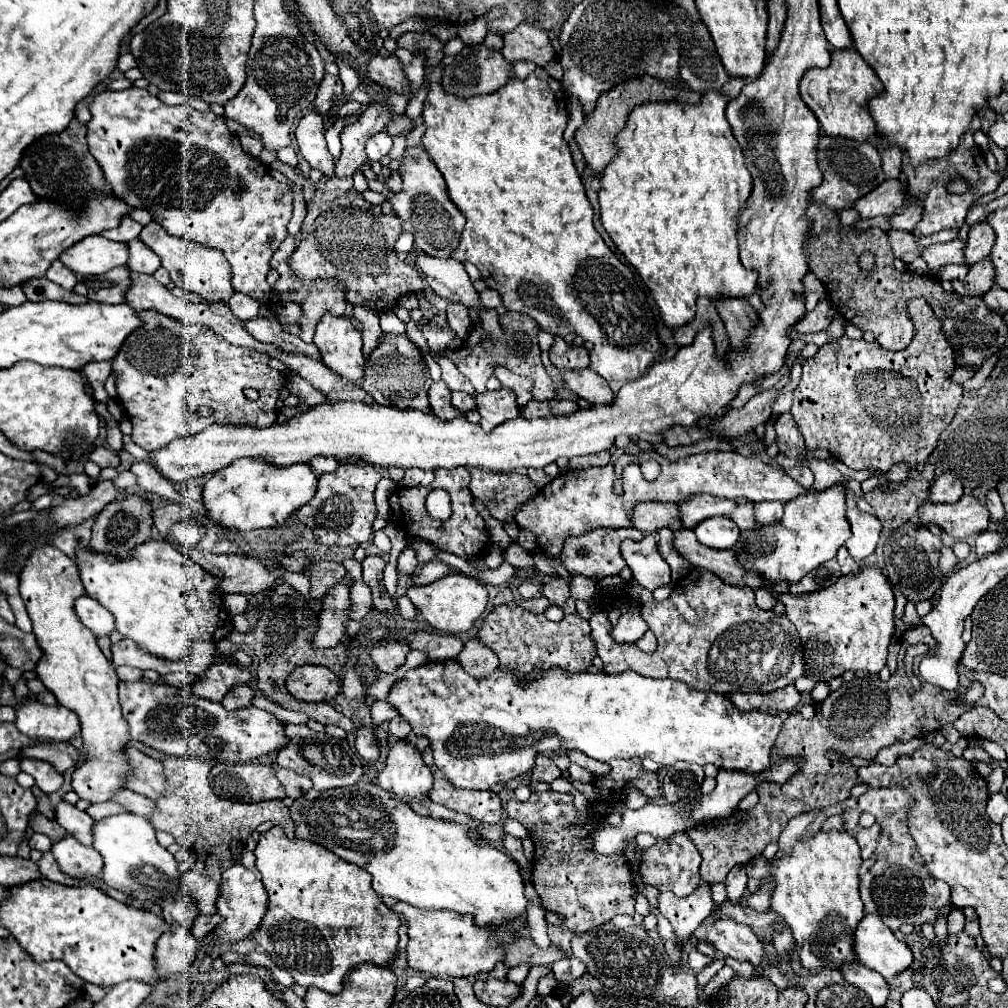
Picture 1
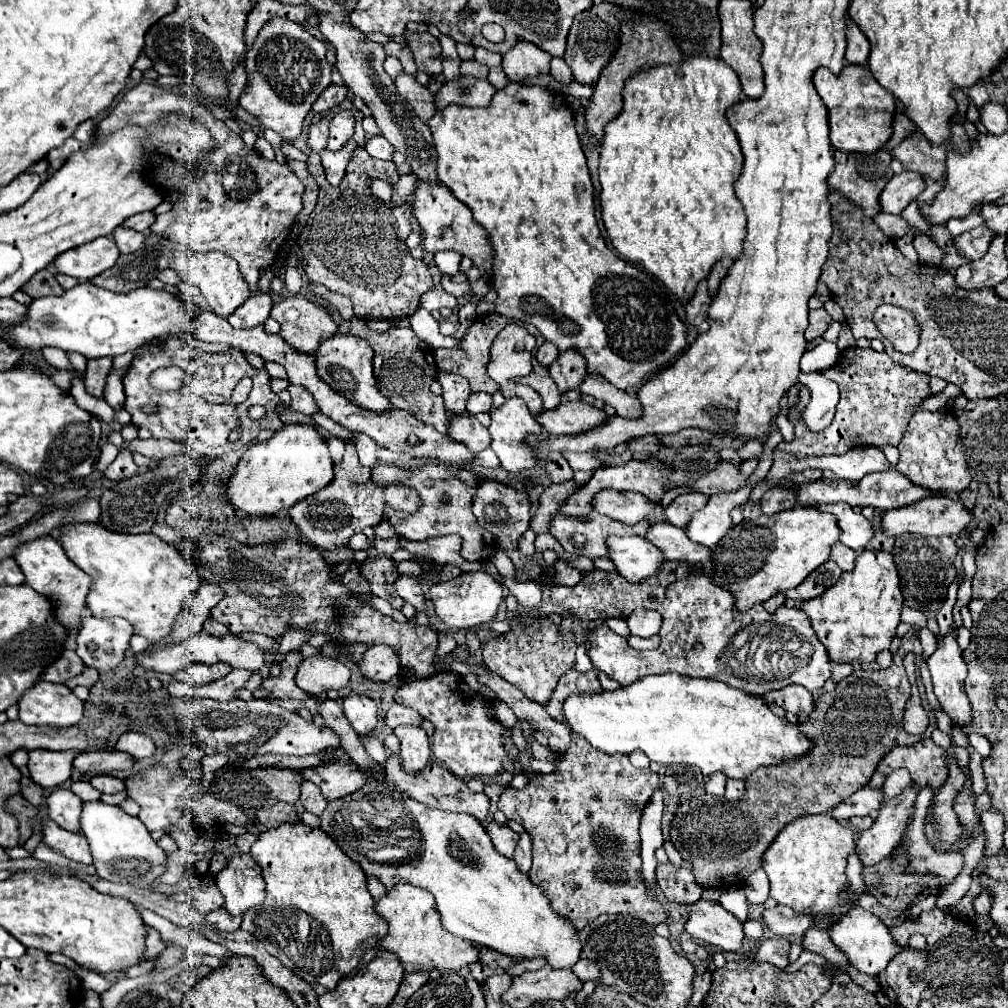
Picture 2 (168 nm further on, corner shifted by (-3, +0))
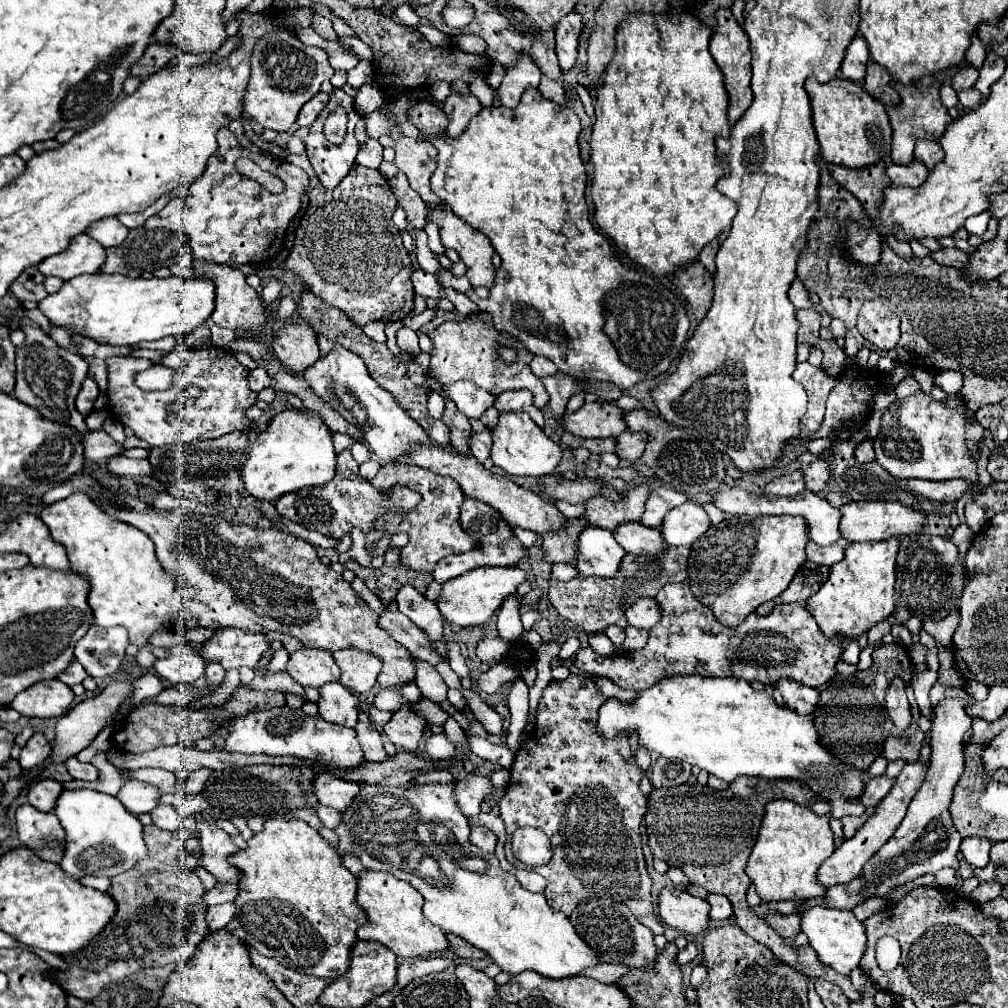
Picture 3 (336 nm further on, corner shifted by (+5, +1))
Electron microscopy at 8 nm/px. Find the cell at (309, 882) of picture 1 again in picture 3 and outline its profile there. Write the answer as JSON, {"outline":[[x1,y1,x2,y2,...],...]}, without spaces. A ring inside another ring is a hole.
{"outline":[[268,818,264,830,248,840,246,850,230,856,230,864,242,872,236,898,236,916,226,926,230,934,254,946,262,956,278,960,286,968,310,976,342,976,350,966,352,946,358,940,356,930,366,924,366,912,356,902,356,876,342,864,338,852,306,822]]}

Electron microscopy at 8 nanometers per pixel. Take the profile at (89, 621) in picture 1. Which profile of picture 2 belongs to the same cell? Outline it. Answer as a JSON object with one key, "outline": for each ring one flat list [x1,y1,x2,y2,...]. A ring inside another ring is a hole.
{"outline":[[84,617,82,629,76,635,76,653,86,667,108,671,122,663,132,635,132,625,122,617]]}

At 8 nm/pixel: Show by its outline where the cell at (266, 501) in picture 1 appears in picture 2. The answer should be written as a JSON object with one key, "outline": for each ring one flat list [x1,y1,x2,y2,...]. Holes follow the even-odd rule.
{"outline":[[288,423,272,439,254,443,244,451,228,481,226,497,232,507,248,515,274,515,280,509,290,509,310,493,324,489,334,479,332,465,326,437,314,425]]}

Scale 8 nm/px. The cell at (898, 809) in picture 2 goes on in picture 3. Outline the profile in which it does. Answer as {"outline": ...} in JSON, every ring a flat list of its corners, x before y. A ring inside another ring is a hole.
{"outline":[[912,762,912,764,906,764,902,768,902,772,898,774,892,790,888,792,886,798,880,800,874,814,864,822,864,826,852,838,848,838,840,848,836,848,834,854,820,866,818,880,822,884,826,884,826,888,834,886,834,884,850,882,862,870,862,866,878,852,878,848,882,848,882,844,886,844,886,840,890,840,890,836,894,834,894,828,898,828,898,824,902,822,902,816,906,814,906,808,908,808,910,800,914,798,920,784,924,782,924,776,926,776,926,770,920,762]]}

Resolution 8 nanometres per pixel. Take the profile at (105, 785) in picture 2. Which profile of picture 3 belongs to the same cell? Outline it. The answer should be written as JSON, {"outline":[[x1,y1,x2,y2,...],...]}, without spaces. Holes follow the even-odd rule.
{"outline":[[68,758,66,760,66,770,74,780,84,780,84,782,92,782,98,778,98,768,92,764,82,764,76,758]]}

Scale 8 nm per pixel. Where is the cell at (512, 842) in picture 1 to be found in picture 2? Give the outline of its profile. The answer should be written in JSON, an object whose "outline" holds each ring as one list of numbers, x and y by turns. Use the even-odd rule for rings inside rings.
{"outline":[[490,821,484,829,486,829,488,837,492,839,494,849,506,857,512,857,514,847,518,843,518,833,514,833,512,829,508,829,506,825,500,825,496,821]]}

